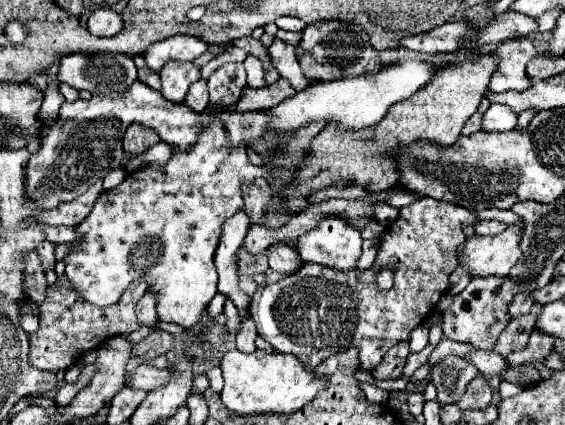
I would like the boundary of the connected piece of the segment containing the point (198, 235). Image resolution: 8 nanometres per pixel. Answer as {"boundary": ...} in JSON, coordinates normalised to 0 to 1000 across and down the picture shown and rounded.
{"boundary":[[[388,282],[373,287],[335,353],[310,348],[288,395],[228,405],[207,442],[175,461],[154,518],[136,532],[143,574],[115,602],[115,649],[136,692],[168,720],[204,715],[232,659],[257,654],[264,682],[278,687],[285,758],[345,767],[384,692],[377,598],[388,536],[402,508],[430,489],[427,428],[455,414],[487,424],[476,395],[441,381],[437,344],[405,339]]]}

